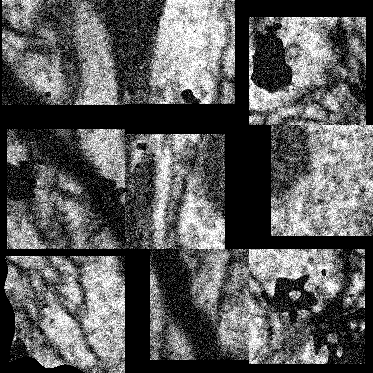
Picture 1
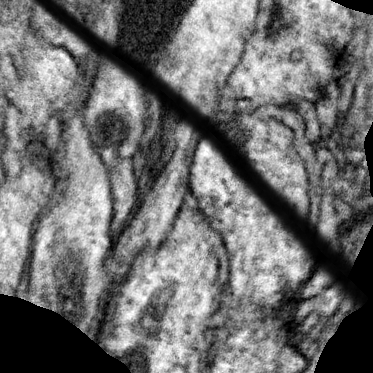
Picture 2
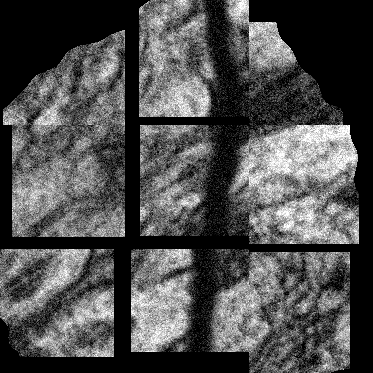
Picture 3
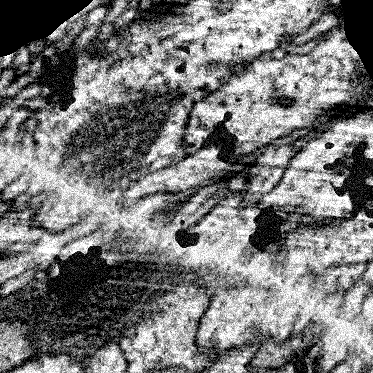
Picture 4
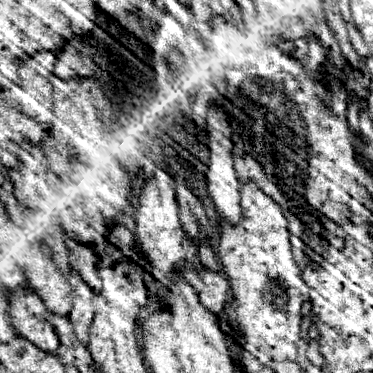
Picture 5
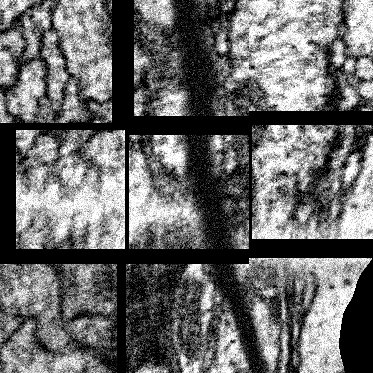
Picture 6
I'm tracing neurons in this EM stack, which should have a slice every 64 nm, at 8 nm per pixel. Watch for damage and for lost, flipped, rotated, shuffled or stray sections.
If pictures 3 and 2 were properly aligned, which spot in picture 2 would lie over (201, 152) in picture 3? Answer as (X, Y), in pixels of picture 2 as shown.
(101, 108)

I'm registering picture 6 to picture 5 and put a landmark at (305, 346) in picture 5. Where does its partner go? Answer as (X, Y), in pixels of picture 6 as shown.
(216, 14)

